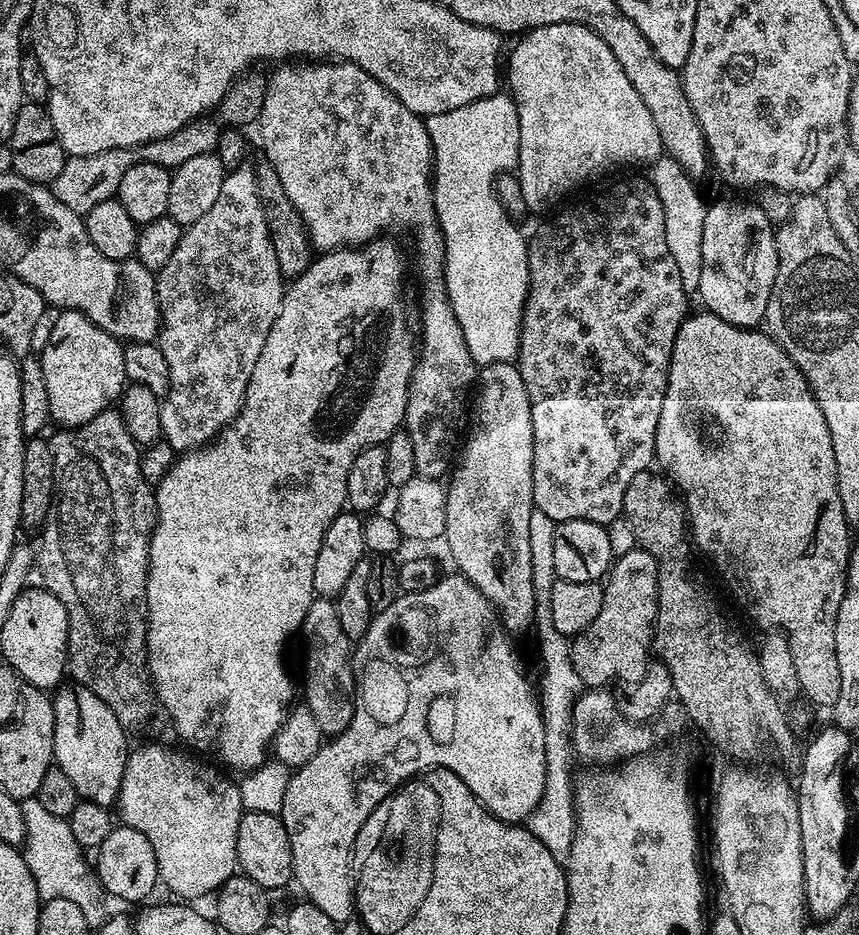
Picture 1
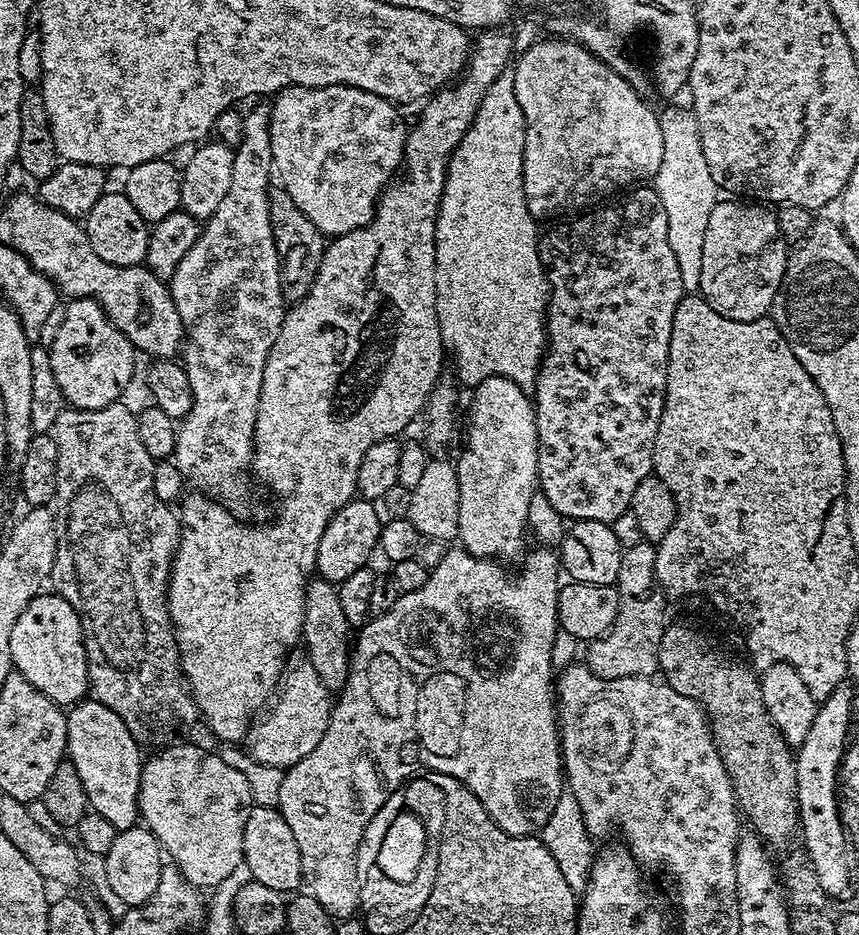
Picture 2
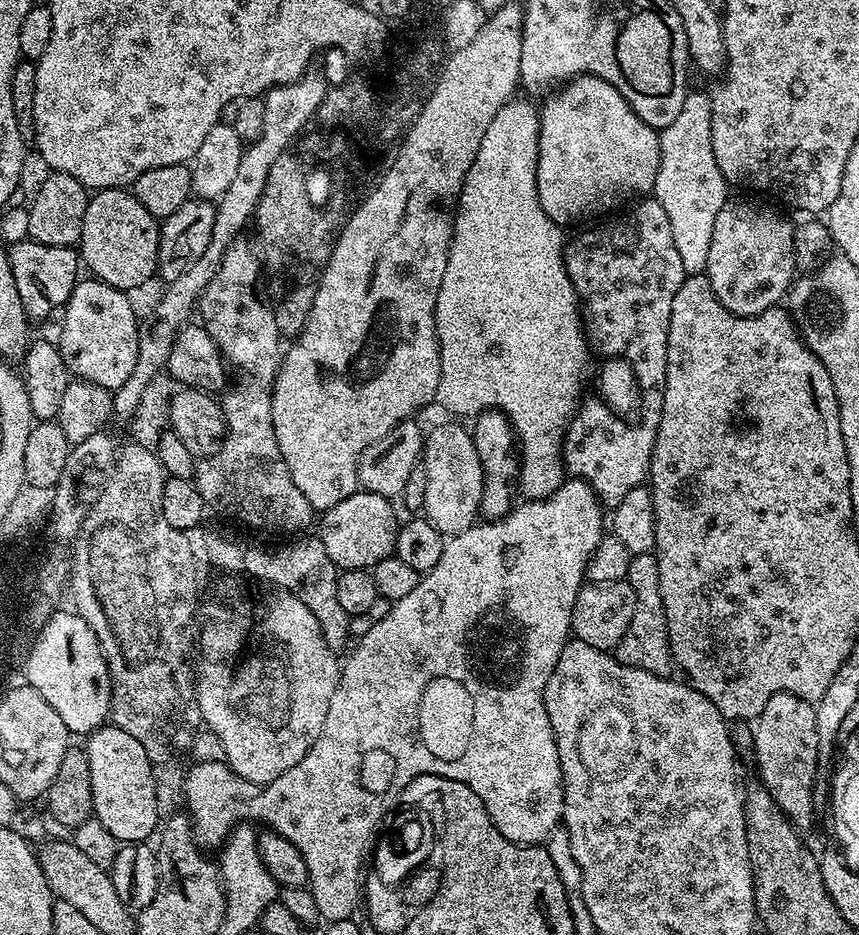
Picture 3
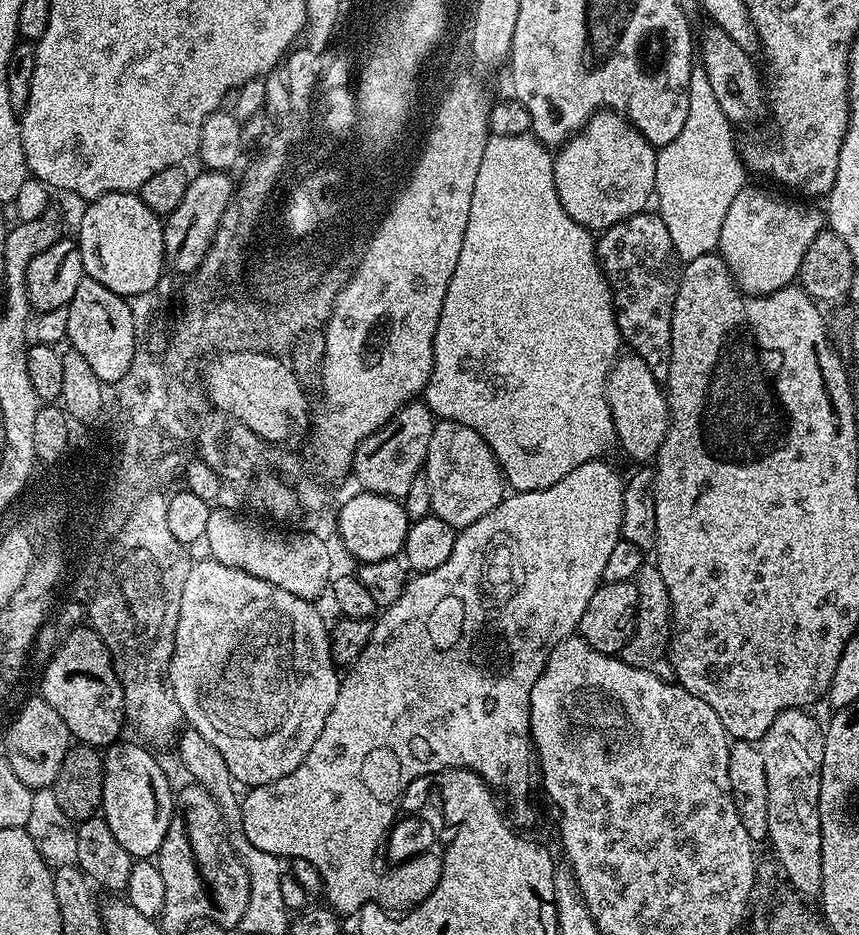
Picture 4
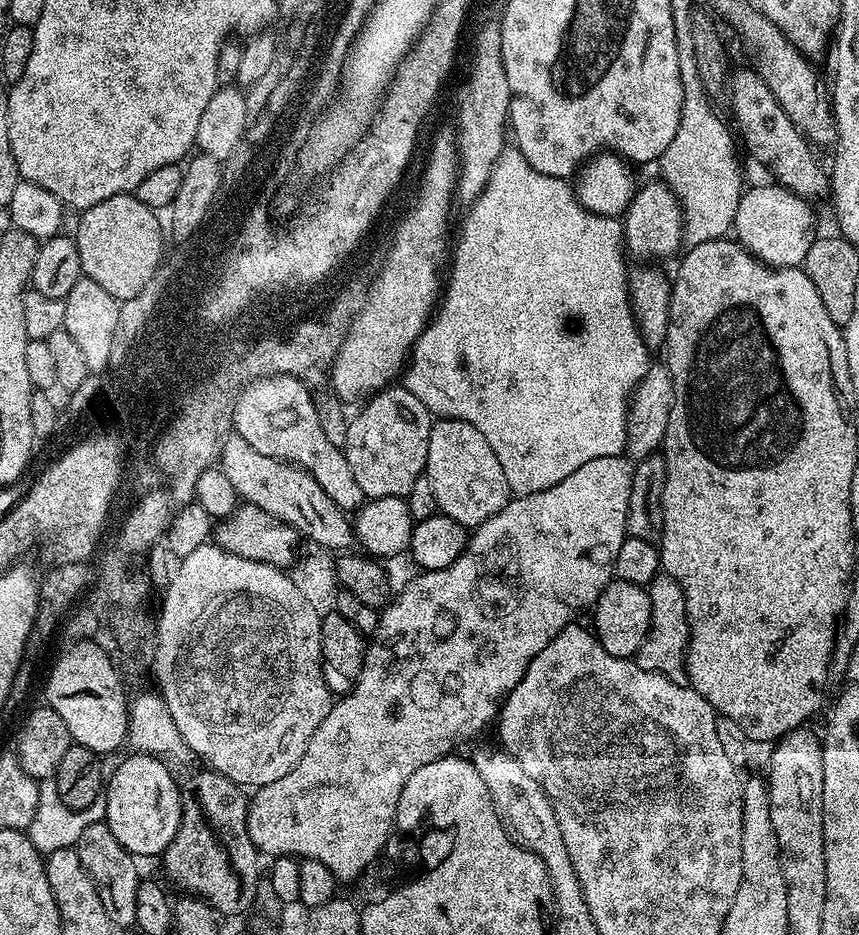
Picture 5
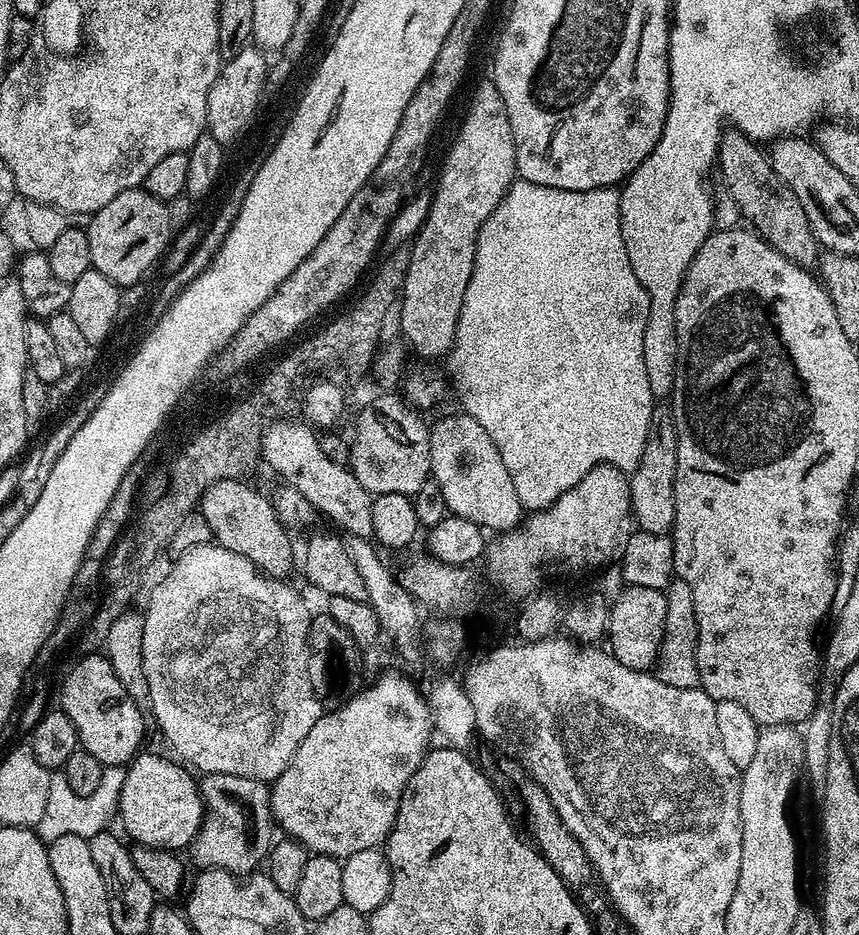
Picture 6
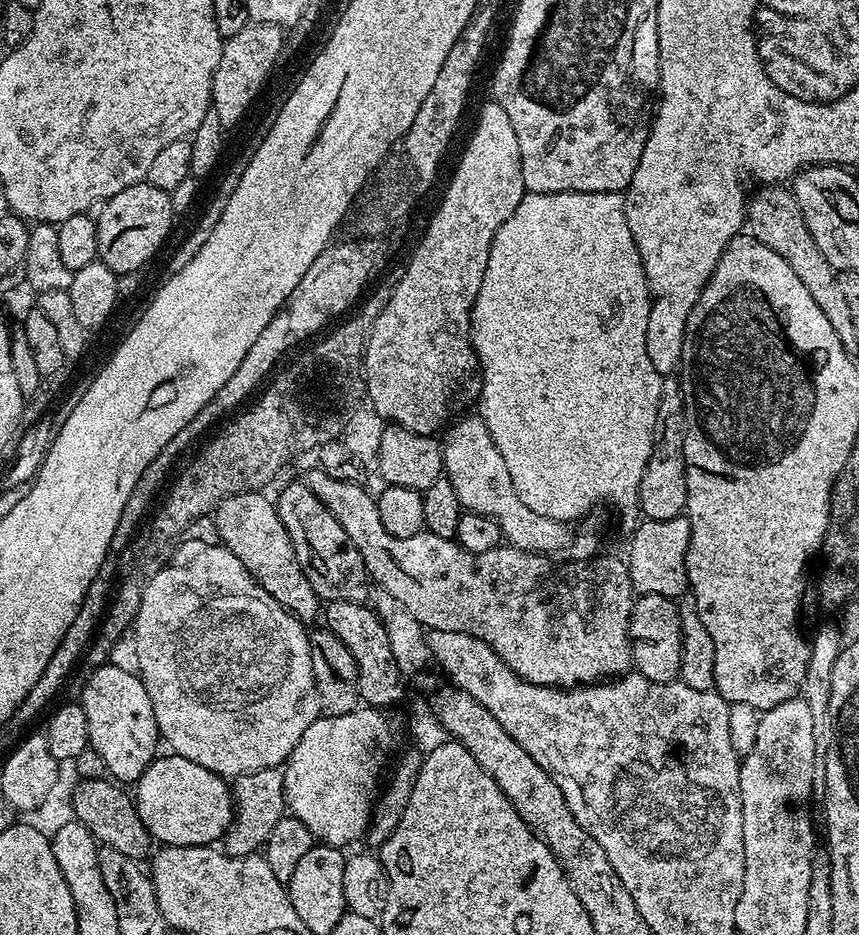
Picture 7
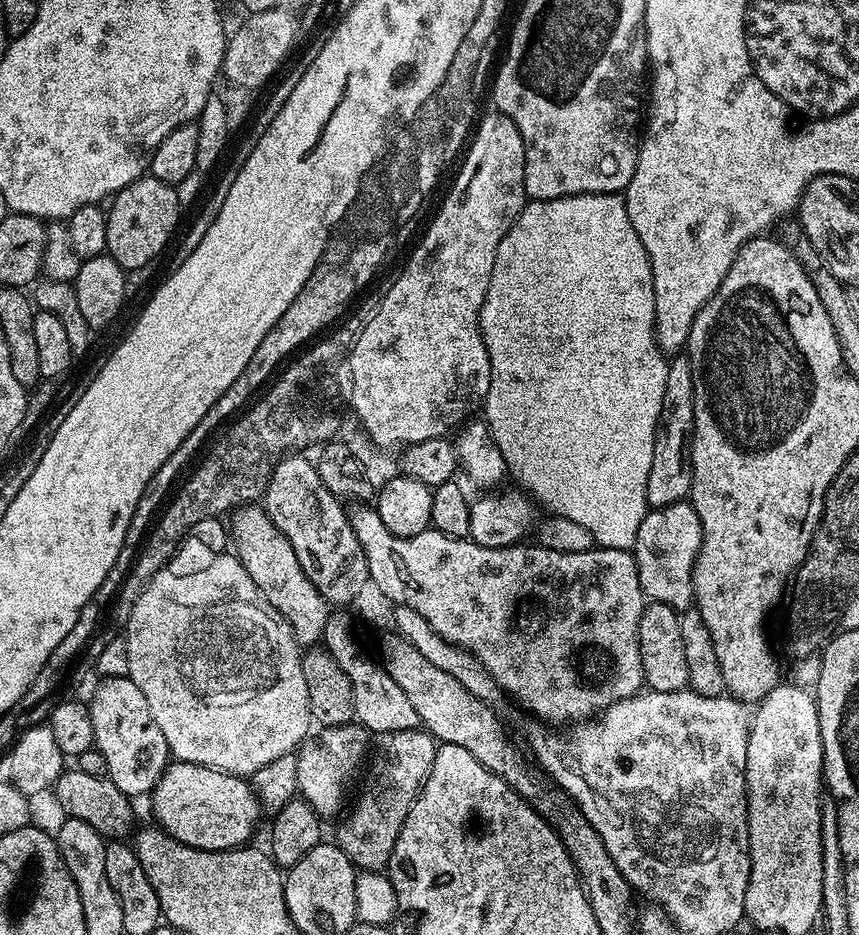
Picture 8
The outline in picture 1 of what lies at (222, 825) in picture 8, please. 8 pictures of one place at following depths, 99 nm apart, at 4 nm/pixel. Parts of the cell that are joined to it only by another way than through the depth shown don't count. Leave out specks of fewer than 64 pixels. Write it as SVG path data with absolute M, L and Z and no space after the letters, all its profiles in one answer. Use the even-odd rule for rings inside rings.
M61 687L52 701L54 764L62 770L62 774L66 774L66 778L70 778L70 782L74 782L80 800L89 800L111 809L122 786L122 774L126 770L130 751L129 737L115 717L114 710L106 706L102 698L95 696L88 688L71 687Z

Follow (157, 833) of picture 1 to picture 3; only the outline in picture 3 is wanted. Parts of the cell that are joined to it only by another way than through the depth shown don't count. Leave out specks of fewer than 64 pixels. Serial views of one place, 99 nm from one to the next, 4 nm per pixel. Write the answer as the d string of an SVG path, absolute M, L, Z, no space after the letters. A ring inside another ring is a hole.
M196 760L193 765L184 780L184 800L188 803L186 812L191 819L197 844L205 850L220 850L236 825L245 819L244 811L247 808L249 811L250 801L258 788L233 772L223 760Z

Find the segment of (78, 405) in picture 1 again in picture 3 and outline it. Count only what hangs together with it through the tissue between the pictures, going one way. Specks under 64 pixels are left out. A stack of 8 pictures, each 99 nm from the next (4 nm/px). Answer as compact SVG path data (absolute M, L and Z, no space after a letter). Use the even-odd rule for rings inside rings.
M95 278L87 279L77 279L63 307L66 323L62 325L60 353L73 377L115 390L134 373L142 328L136 325L136 312L128 301L127 291Z

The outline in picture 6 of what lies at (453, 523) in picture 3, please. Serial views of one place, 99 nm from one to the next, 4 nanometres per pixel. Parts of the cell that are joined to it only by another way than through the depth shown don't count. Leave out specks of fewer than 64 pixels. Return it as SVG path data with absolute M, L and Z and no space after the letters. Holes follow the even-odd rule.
M459 415L444 416L436 425L431 425L428 433L432 467L430 479L438 482L451 515L470 518L470 522L479 528L493 528L496 534L517 527L522 520L522 509L518 493L514 491L514 482L510 482L510 474L506 471L506 462L502 462L502 454L498 454L498 446L490 442L490 434L486 434L474 418Z

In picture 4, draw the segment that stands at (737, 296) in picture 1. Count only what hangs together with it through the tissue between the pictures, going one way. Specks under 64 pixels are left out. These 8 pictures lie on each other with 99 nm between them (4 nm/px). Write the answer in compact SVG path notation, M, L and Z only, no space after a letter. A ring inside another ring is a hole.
M746 184L728 208L720 232L718 254L731 270L741 292L745 295L765 296L766 293L789 287L799 277L802 257L810 242L823 228L824 218L821 213L819 215L814 209L782 196L776 197L764 188Z

